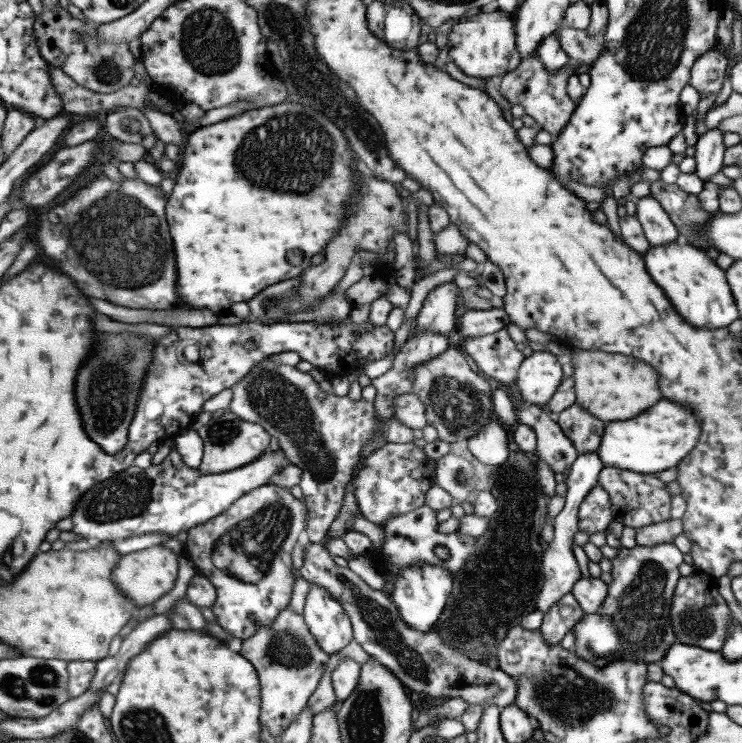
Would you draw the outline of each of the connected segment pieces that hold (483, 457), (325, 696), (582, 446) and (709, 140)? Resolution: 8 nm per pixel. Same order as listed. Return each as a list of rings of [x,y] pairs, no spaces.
[[[497,418],[489,420],[475,436],[467,440],[467,450],[481,462],[489,466],[499,466],[507,460],[511,444],[511,432],[499,424]]]
[[[353,640],[351,644],[347,644],[347,648],[343,648],[337,656],[331,656],[329,658],[329,664],[323,672],[323,678],[317,686],[317,690],[313,692],[313,696],[309,698],[307,706],[315,716],[325,712],[329,706],[333,706],[337,702],[337,696],[335,696],[335,686],[333,686],[333,670],[337,668],[337,664],[341,664],[341,660],[355,660],[357,664],[367,664],[369,662],[369,654],[365,654],[365,650]]]
[[[571,404],[563,412],[555,416],[555,422],[559,424],[561,432],[573,442],[573,448],[579,454],[585,452],[597,452],[601,444],[601,436],[605,430],[605,422],[587,414],[577,404]]]
[[[715,128],[701,134],[691,148],[691,158],[695,160],[695,176],[701,182],[707,182],[715,174],[719,174],[723,170],[723,154],[723,130]]]

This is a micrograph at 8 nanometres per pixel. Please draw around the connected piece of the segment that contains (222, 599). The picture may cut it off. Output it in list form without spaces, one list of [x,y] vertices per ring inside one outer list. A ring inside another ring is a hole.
[[[267,484],[237,500],[229,512],[223,512],[223,516],[217,516],[207,524],[199,524],[191,532],[187,532],[187,550],[191,562],[197,566],[197,574],[207,576],[219,592],[219,598],[211,608],[217,624],[233,638],[239,638],[243,642],[255,638],[259,628],[269,628],[279,618],[279,614],[283,614],[283,610],[291,608],[289,602],[293,600],[297,588],[293,552],[297,544],[305,540],[305,530],[311,520],[309,512],[311,508],[307,506],[307,502],[295,498],[289,488]]]

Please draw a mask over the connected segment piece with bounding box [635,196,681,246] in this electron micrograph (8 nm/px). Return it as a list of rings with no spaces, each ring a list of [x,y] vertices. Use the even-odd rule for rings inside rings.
[[[651,196],[637,200],[635,206],[637,206],[635,218],[639,220],[639,224],[643,228],[643,234],[645,234],[647,242],[651,246],[681,240],[675,224],[671,222],[671,218],[661,210],[661,206]]]

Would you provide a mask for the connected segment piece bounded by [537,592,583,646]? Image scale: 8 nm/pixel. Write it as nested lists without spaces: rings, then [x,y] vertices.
[[[569,592],[547,610],[537,632],[541,634],[547,646],[555,646],[565,638],[567,632],[575,628],[575,624],[581,618],[583,618],[583,610],[577,606],[575,596]]]

